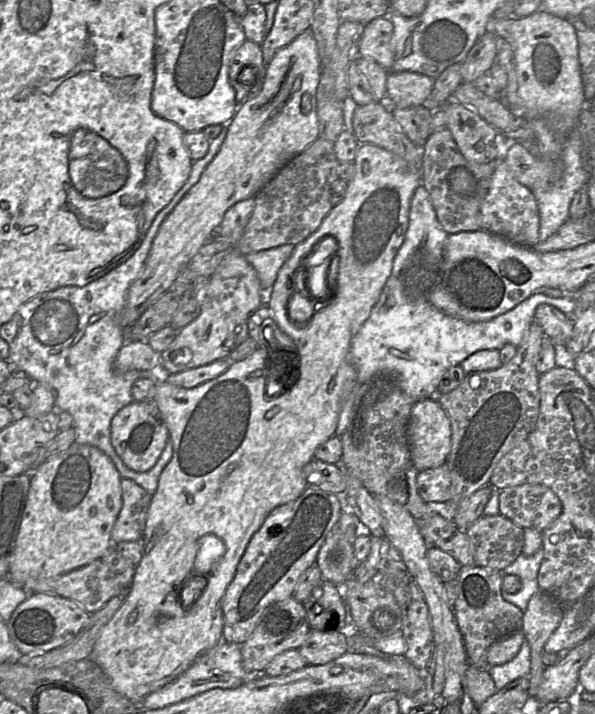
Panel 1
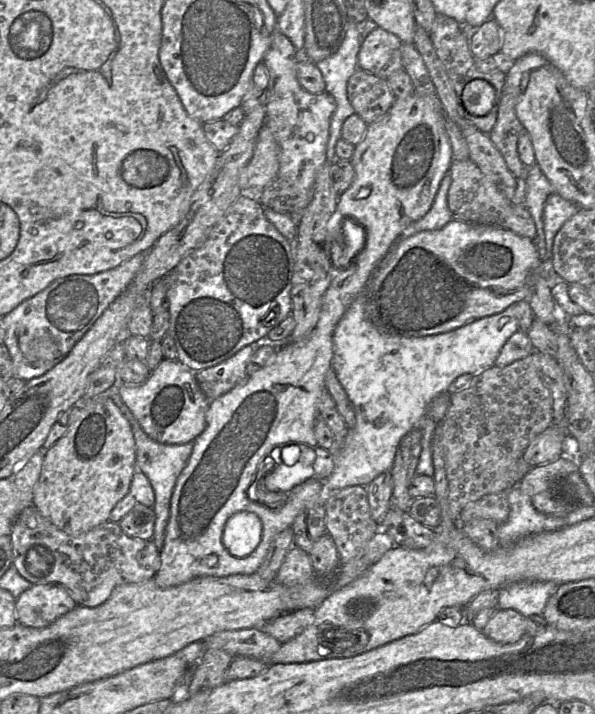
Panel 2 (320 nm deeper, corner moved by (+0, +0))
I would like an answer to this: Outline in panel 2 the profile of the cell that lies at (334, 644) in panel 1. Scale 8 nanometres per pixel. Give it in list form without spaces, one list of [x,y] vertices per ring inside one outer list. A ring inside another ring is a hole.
[[[303,608],[278,616],[261,628],[281,644],[287,643],[300,635],[315,621],[316,609]]]

